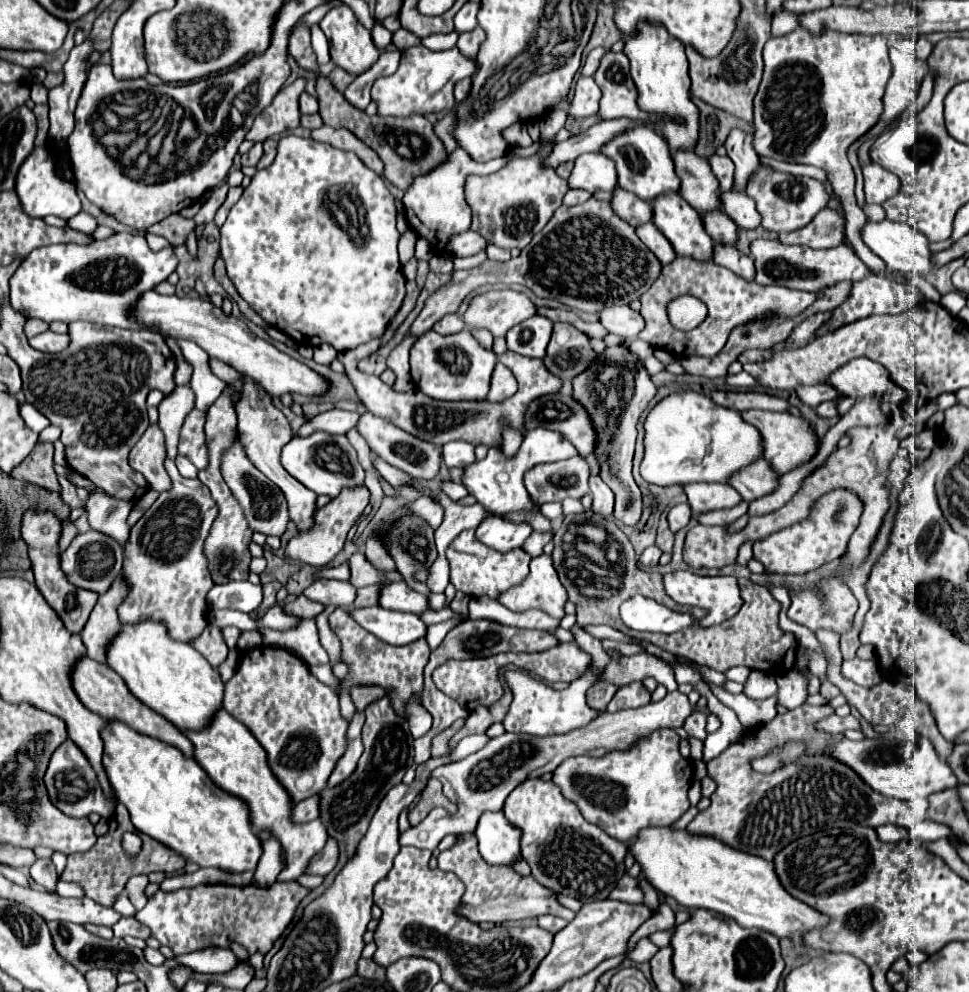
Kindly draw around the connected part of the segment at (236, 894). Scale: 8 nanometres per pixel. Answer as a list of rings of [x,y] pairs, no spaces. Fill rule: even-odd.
[[[297,880],[273,882],[269,888],[255,884],[199,884],[193,888],[179,888],[173,892],[157,890],[145,908],[135,918],[151,930],[163,946],[169,946],[175,956],[205,950],[205,948],[231,948],[233,942],[241,944],[249,956],[255,952],[267,954],[275,940],[293,922],[299,902],[311,890],[301,886]]]

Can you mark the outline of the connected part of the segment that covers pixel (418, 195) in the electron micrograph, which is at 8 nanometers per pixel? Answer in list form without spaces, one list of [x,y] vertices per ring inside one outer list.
[[[461,148],[451,152],[445,164],[441,164],[439,168],[431,170],[425,176],[419,176],[411,184],[411,190],[405,192],[403,206],[405,206],[405,218],[409,228],[413,228],[421,238],[423,238],[423,228],[435,234],[437,236],[435,252],[443,254],[451,236],[467,232],[471,228],[471,210],[469,204],[465,204],[465,192],[463,192],[467,174],[481,174],[485,172],[485,168],[501,168],[503,164],[505,164],[503,158],[489,160],[489,162],[473,162],[473,158],[469,158],[469,154],[465,154],[465,150]]]

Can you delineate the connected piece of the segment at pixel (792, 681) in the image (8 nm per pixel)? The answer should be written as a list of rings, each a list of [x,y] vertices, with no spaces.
[[[789,670],[781,676],[775,676],[777,682],[777,700],[781,706],[785,706],[787,710],[793,710],[797,706],[801,706],[807,698],[807,680],[797,672],[797,670]]]

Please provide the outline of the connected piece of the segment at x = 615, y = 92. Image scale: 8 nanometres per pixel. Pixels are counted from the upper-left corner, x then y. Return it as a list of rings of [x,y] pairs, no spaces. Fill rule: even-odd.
[[[605,50],[593,78],[603,94],[599,104],[601,118],[651,118],[649,114],[641,112],[635,104],[637,90],[629,74],[629,60],[623,52]]]

